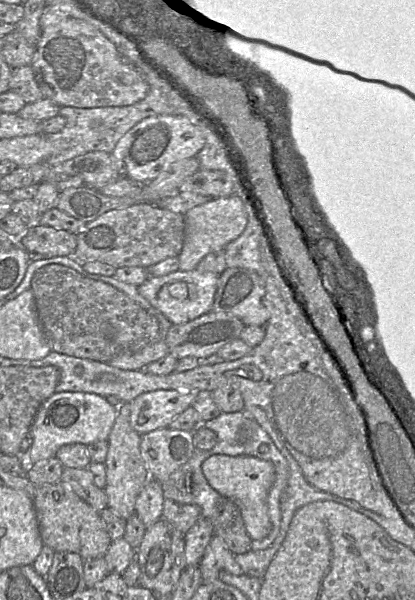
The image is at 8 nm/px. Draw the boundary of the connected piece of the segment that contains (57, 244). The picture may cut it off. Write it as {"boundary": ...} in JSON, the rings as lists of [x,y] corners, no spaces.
{"boundary":[[[39,223],[29,224],[17,240],[28,254],[30,261],[74,256],[77,246],[76,235]]]}

